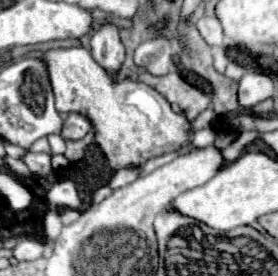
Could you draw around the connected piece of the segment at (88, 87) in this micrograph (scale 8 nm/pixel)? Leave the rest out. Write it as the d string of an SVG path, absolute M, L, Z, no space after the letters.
M86 48L46 50L42 54L42 60L46 64L48 80L50 80L54 98L56 98L56 110L64 112L64 114L66 112L78 112L78 114L84 114L90 118L90 122L94 124L94 130L96 130L96 142L102 148L104 156L108 158L108 162L114 170L126 168L126 166L138 166L140 162L154 156L156 152L166 150L166 146L170 146L170 144L174 150L178 150L180 146L190 142L190 136L188 136L190 122L182 116L182 112L174 112L172 106L166 102L166 98L162 94L154 92L148 84L142 84L142 82L130 80L130 78L112 82L108 72L102 70L92 60L92 56Z

